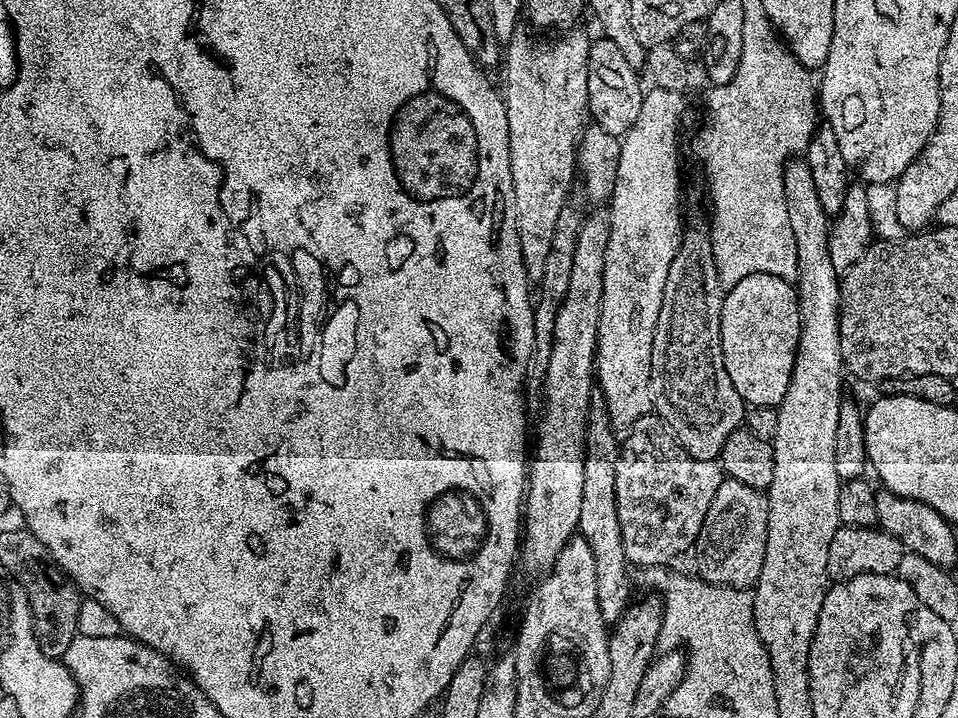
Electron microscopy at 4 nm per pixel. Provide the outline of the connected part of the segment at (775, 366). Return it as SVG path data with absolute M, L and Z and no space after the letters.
M750 274L724 294L720 315L722 362L745 405L775 409L790 386L800 316L797 289L774 274Z

